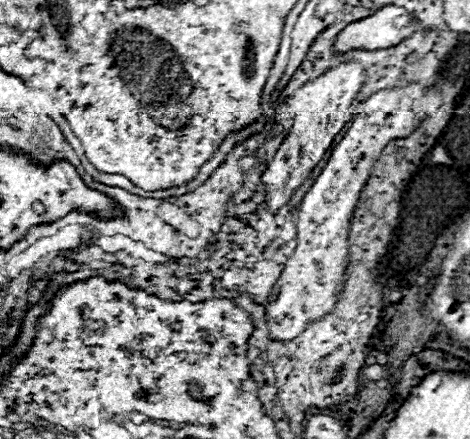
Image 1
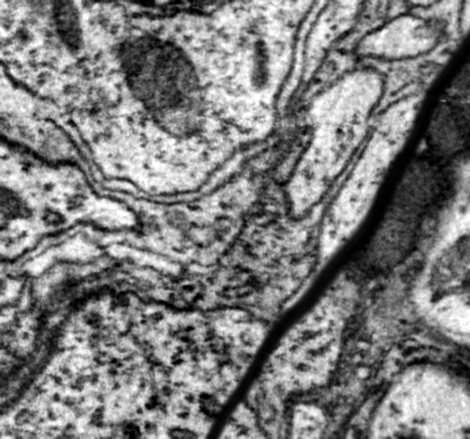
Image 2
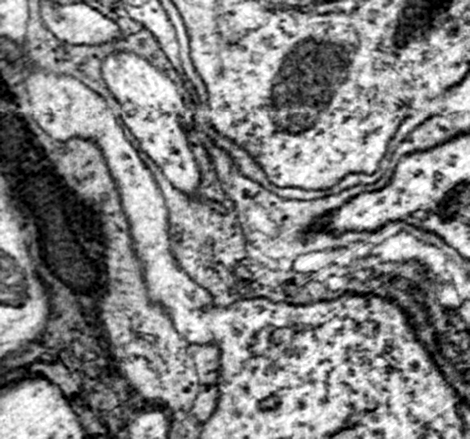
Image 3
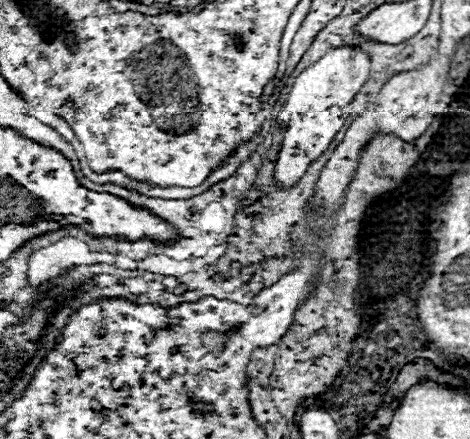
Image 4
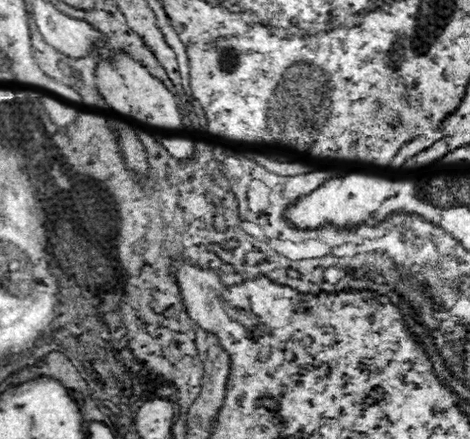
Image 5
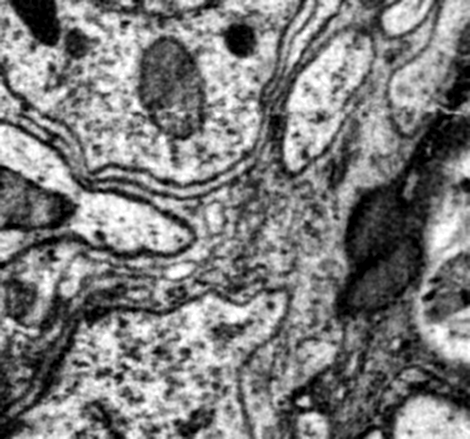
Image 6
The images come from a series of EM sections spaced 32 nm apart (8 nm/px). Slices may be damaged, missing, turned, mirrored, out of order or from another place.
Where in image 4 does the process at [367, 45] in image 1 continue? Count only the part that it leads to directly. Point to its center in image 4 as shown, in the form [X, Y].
[393, 23]

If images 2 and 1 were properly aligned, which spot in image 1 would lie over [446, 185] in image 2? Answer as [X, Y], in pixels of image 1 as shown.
[460, 195]

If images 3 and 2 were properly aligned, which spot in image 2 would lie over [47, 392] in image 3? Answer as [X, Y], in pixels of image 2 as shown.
[405, 380]

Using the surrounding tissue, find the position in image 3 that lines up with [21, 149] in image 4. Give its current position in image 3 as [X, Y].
[448, 149]

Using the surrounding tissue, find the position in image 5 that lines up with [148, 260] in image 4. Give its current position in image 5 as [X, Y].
[323, 241]

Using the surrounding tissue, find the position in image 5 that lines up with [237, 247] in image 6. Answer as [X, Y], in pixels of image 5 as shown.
[234, 226]

